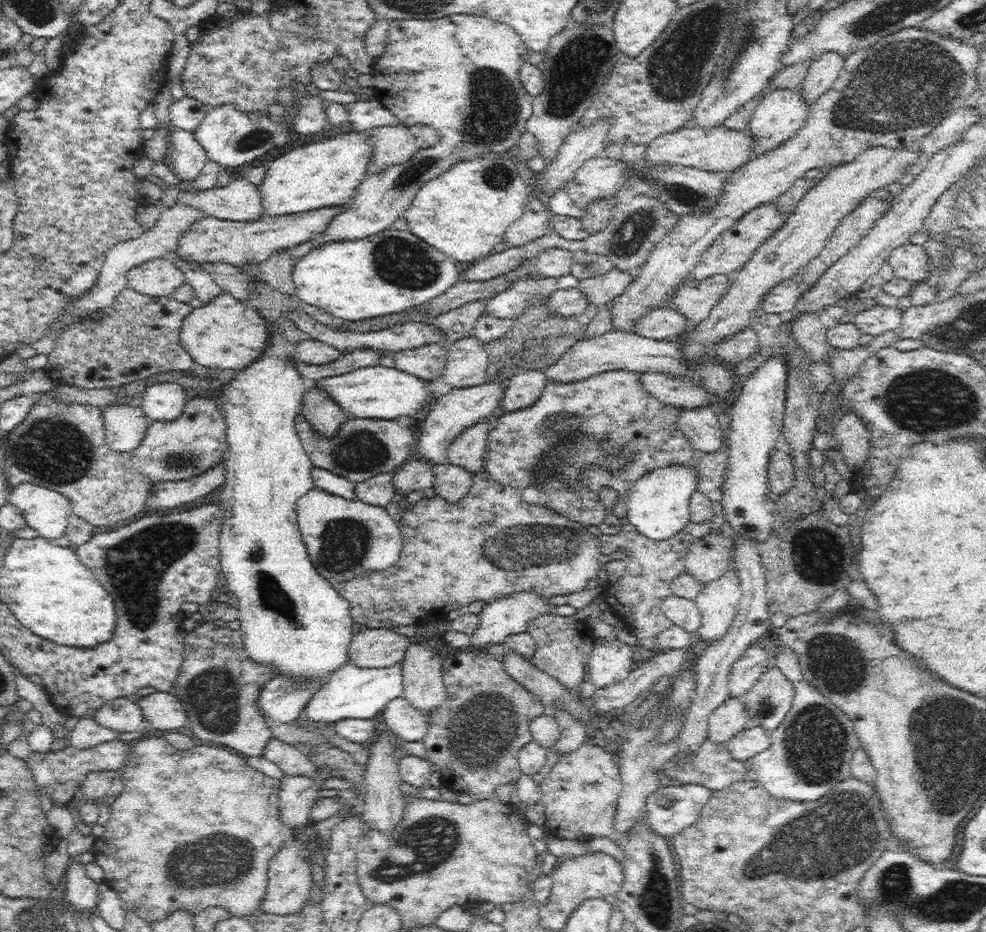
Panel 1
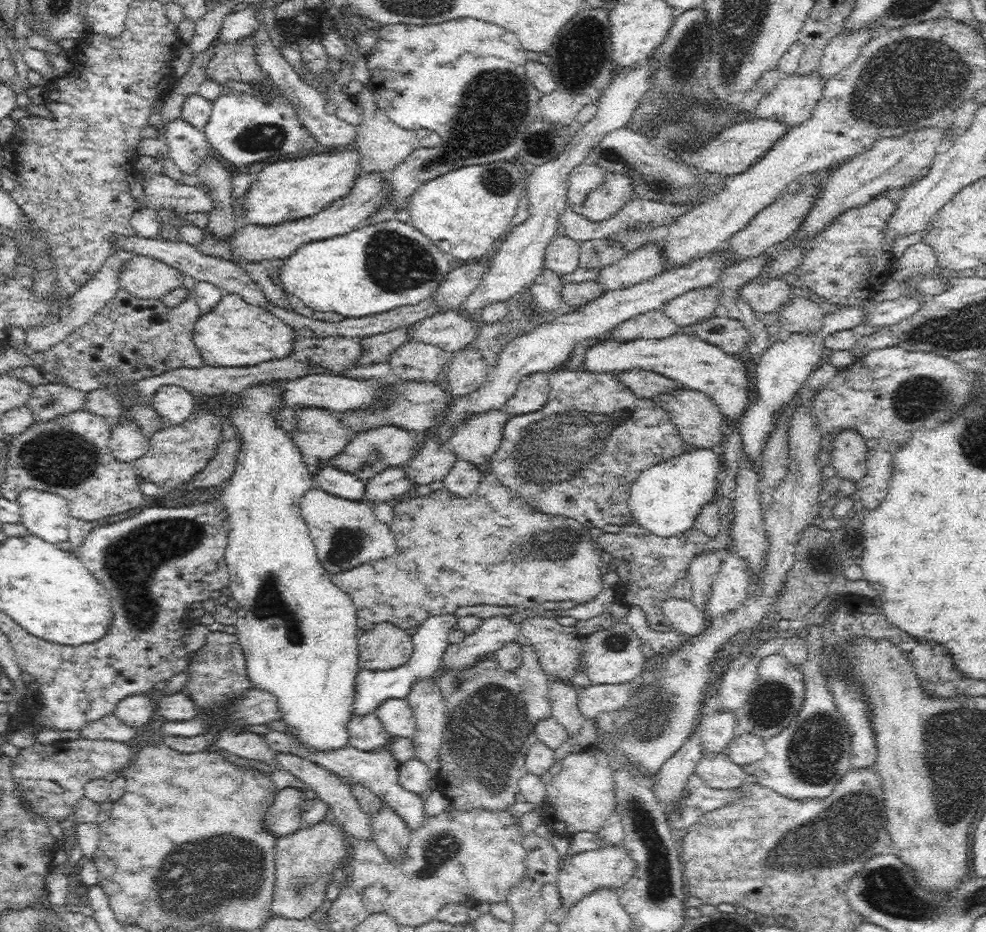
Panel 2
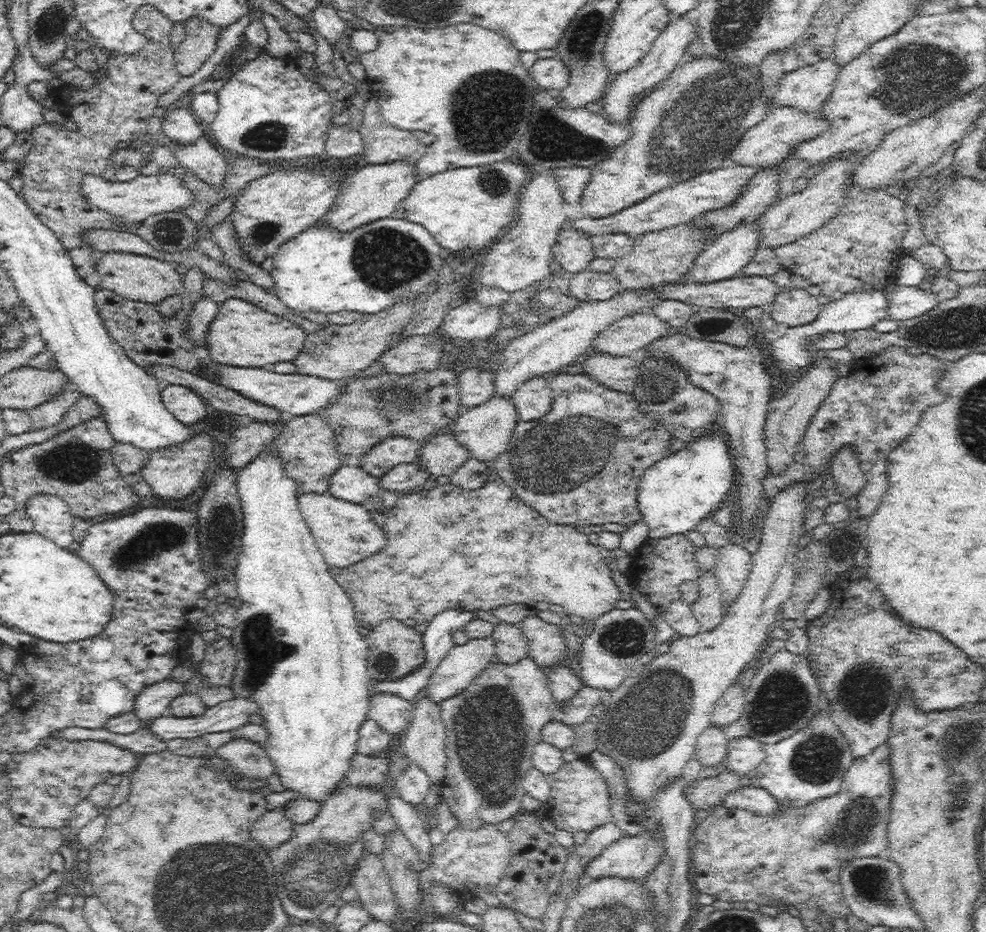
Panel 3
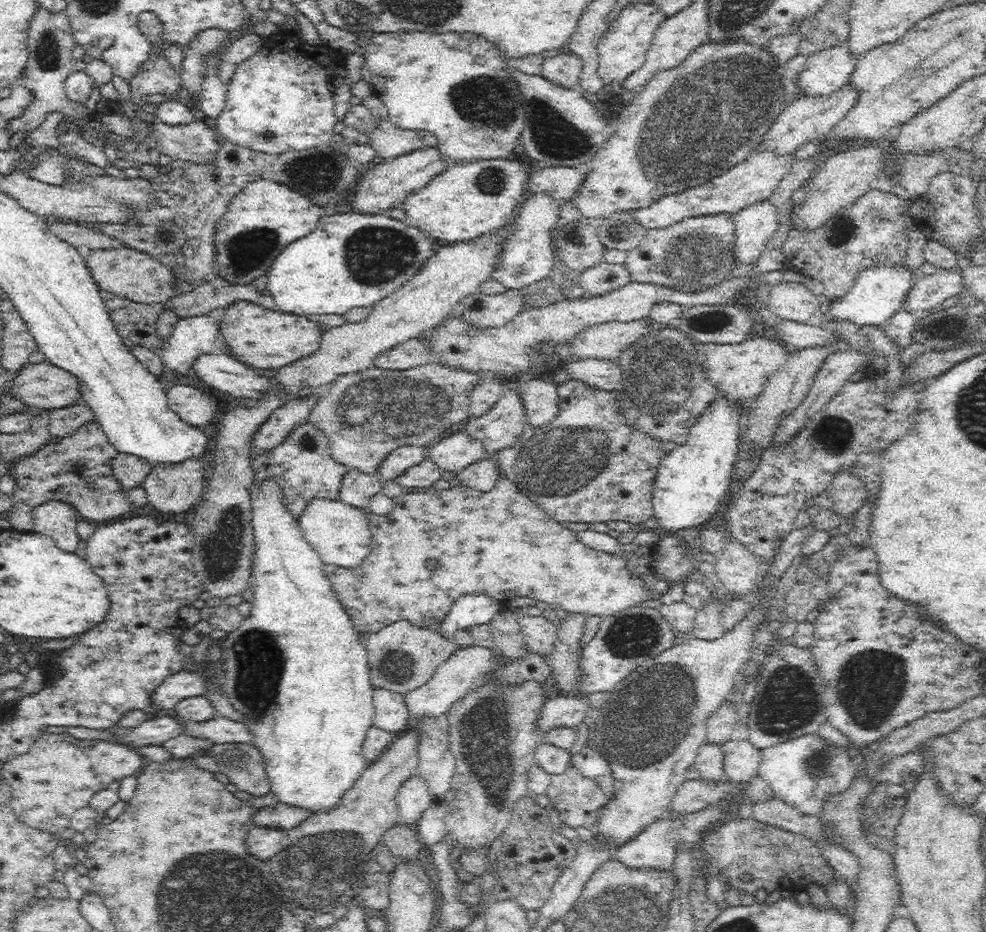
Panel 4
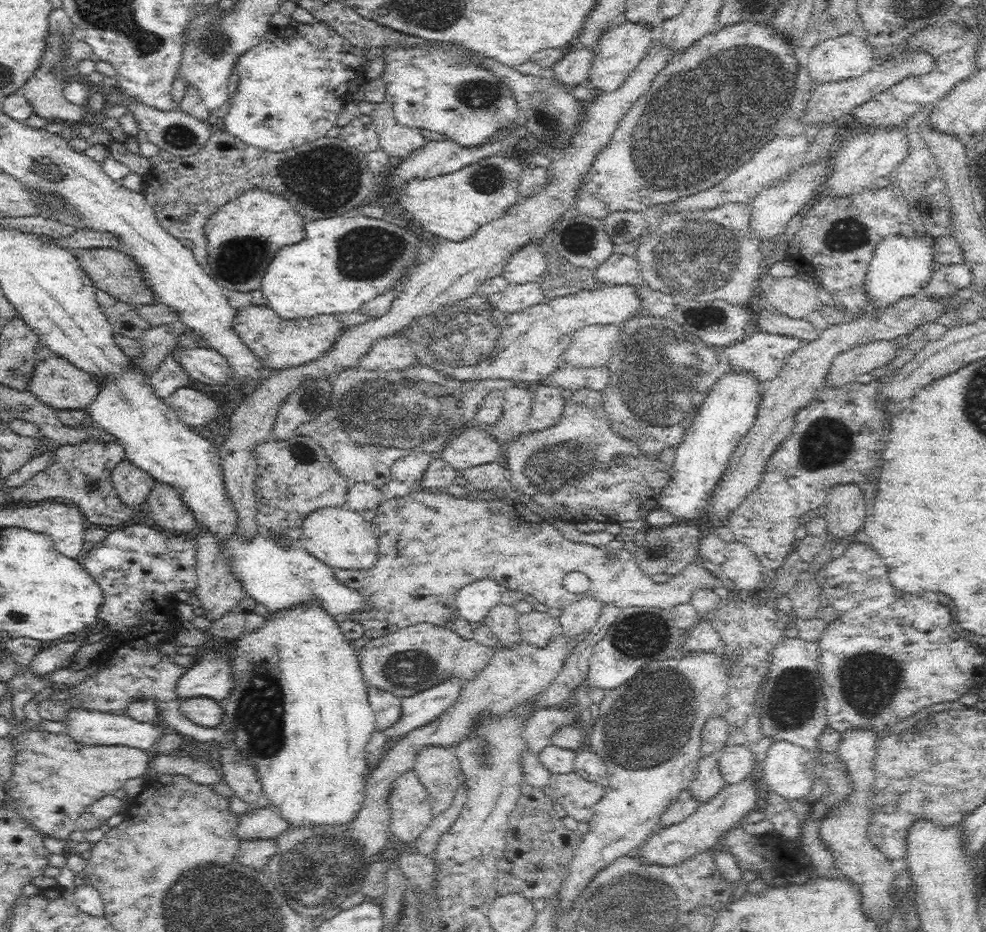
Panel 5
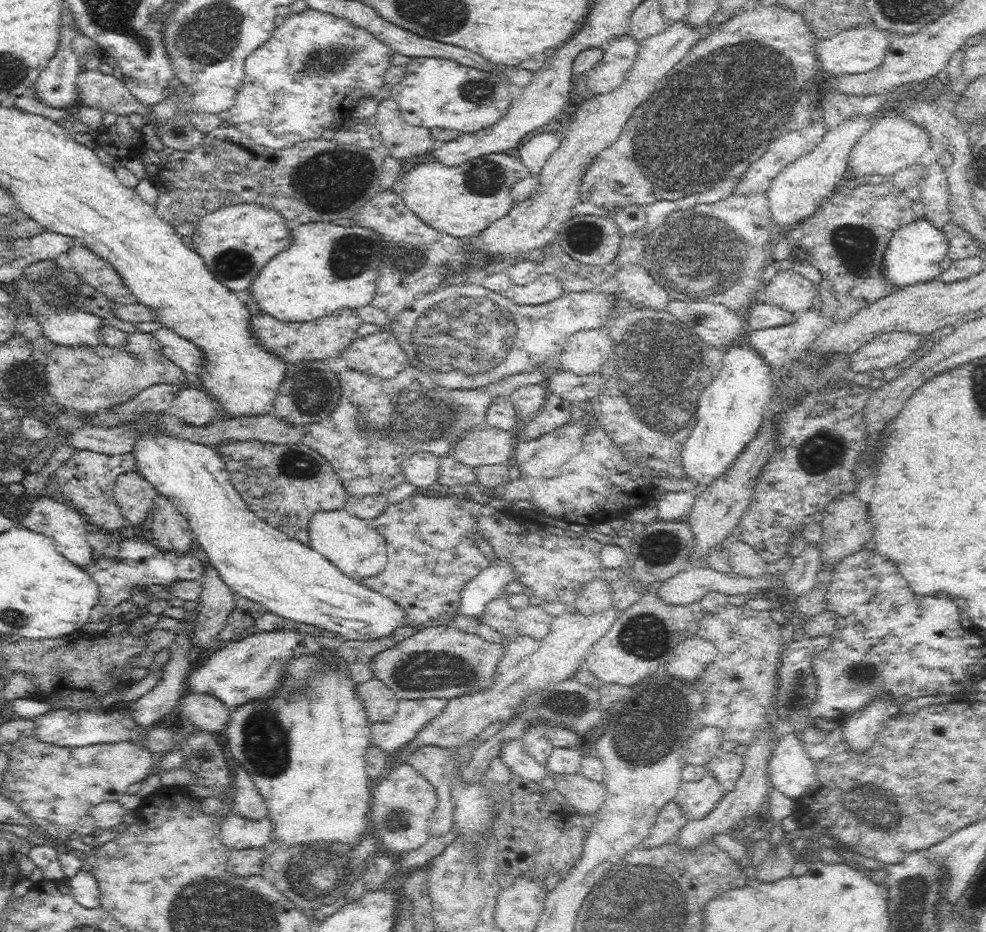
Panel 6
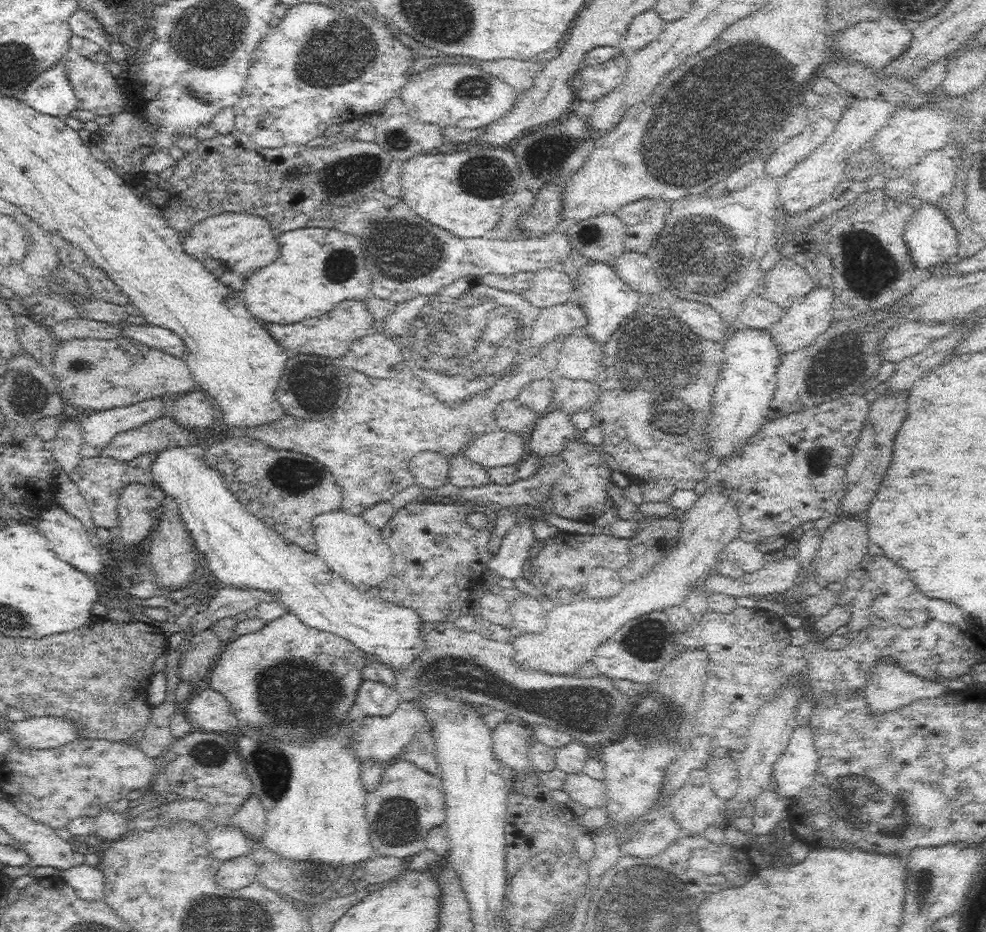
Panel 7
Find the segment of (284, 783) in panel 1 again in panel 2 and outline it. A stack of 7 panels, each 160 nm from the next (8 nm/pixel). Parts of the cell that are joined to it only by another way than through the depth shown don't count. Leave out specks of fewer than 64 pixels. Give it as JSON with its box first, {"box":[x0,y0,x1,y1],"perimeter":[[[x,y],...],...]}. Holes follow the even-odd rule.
{"box":[265,786,304,837],"perimeter":[[[292,786],[279,790],[265,814],[266,828],[270,828],[274,836],[281,837],[304,827],[302,802],[304,790]]]}

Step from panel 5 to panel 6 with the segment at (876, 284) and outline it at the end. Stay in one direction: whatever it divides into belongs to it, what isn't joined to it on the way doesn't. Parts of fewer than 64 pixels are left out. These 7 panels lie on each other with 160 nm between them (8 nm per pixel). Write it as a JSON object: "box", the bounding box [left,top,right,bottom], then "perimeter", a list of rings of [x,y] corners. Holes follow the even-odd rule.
{"box":[882,218,948,288],"perimeter":[[[916,218],[914,222],[902,225],[890,238],[884,250],[884,270],[882,275],[896,288],[926,282],[938,278],[942,269],[940,260],[946,256],[948,239],[940,229],[936,230],[926,218]]]}

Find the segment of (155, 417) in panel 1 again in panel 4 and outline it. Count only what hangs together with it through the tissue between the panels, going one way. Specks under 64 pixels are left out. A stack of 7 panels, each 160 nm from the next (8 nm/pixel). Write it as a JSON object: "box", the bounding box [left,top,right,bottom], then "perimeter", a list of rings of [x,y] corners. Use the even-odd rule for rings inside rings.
{"box":[165,381,215,427],"perimeter":[[[184,381],[173,383],[165,390],[170,410],[195,427],[208,426],[214,418],[215,408],[204,392]]]}

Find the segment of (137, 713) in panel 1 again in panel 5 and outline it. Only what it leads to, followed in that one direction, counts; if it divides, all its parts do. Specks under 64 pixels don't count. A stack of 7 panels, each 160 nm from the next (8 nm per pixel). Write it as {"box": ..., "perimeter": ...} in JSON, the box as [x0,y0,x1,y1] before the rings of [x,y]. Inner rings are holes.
{"box":[175,654,234,703],"perimeter":[[[203,654],[180,676],[175,688],[179,700],[203,696],[223,703],[234,688],[231,662],[226,654]]]}

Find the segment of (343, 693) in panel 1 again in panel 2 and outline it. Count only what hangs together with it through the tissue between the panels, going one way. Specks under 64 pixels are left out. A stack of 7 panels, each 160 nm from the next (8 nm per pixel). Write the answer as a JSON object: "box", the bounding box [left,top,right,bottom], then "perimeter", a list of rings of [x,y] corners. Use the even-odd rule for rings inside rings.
{"box":[354,613,457,715],"perimeter":[[[442,613],[438,616],[427,618],[419,627],[416,634],[412,635],[414,643],[413,654],[405,664],[392,670],[358,670],[356,675],[356,692],[354,692],[354,714],[367,715],[375,710],[389,698],[405,698],[414,682],[422,678],[435,677],[441,671],[443,655],[448,649],[448,632],[457,623],[453,613]]]}

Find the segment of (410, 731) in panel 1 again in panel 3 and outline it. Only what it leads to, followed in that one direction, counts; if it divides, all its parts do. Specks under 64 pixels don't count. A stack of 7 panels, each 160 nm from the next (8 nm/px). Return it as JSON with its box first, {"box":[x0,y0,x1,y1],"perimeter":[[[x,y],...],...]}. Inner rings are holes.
{"box":[368,691,414,735],"perimeter":[[[386,691],[370,696],[368,718],[394,735],[408,728],[413,719],[413,710],[414,704],[411,701]]]}

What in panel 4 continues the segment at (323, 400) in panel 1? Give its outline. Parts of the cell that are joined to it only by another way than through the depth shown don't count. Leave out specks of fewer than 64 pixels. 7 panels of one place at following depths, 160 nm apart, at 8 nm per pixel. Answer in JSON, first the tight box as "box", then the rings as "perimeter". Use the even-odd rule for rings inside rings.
{"box":[253,422,348,521],"perimeter":[[[311,422],[298,424],[294,430],[278,444],[262,455],[253,458],[255,481],[273,480],[281,490],[281,499],[290,515],[299,521],[306,509],[306,504],[314,498],[336,500],[339,498],[342,478],[348,468],[338,464],[330,454],[329,442],[322,430]]]}

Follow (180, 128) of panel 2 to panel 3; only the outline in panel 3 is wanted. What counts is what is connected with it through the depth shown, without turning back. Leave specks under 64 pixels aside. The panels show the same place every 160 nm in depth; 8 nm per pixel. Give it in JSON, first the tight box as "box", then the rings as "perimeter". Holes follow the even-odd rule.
{"box":[162,107,205,145],"perimeter":[[[185,107],[168,111],[162,121],[166,141],[174,145],[187,145],[205,133],[201,122]]]}

